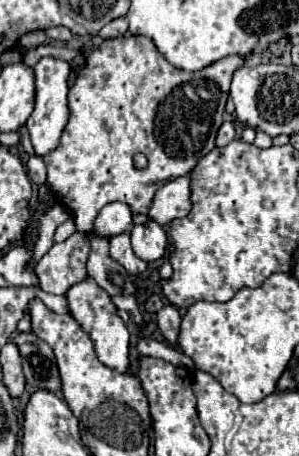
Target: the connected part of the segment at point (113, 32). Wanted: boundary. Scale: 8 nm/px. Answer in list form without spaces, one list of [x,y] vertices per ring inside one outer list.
[[[119,17],[119,19],[113,19],[111,23],[107,23],[101,31],[99,31],[99,37],[103,39],[113,39],[113,37],[121,37],[127,33],[127,19],[125,17]]]

